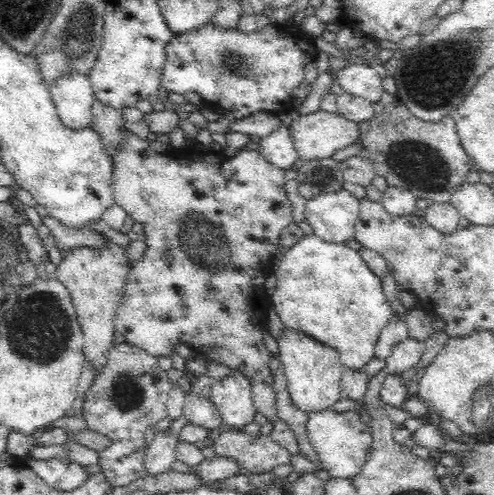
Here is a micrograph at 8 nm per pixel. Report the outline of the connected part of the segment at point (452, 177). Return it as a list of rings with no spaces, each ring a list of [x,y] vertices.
[[[388,93],[382,94],[380,101],[373,102],[373,109],[374,116],[366,122],[359,122],[359,129],[360,142],[370,151],[369,157],[375,174],[383,176],[389,185],[411,190],[417,198],[434,203],[448,203],[452,190],[466,182],[466,176],[474,168],[460,142],[455,120],[450,115],[438,122],[420,120],[408,111],[396,95]]]

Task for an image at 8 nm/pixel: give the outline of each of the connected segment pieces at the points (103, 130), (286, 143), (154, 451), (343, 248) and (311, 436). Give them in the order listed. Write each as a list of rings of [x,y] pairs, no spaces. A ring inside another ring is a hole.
[[[96,99],[92,105],[93,123],[91,128],[102,137],[103,143],[111,155],[114,154],[122,138],[122,120],[120,111],[109,104]]]
[[[285,124],[276,132],[265,136],[263,139],[258,139],[258,142],[262,156],[268,162],[284,170],[290,170],[294,166],[294,162],[299,158],[292,135]]]
[[[168,433],[154,439],[146,448],[143,459],[144,473],[151,478],[162,478],[164,474],[174,472],[175,449],[178,444]]]
[[[306,234],[286,250],[280,264],[273,267],[271,272],[277,280],[270,302],[283,323],[303,330],[312,338],[337,350],[339,359],[346,367],[363,368],[374,358],[379,334],[395,316],[395,312],[383,291],[381,277],[370,270],[357,250],[350,248],[345,242],[326,242],[316,234]]]
[[[331,408],[310,410],[306,424],[309,444],[315,449],[323,471],[327,471],[334,479],[352,479],[358,477],[366,466],[370,454],[374,452],[374,433],[370,425],[362,420],[355,411],[336,412]]]

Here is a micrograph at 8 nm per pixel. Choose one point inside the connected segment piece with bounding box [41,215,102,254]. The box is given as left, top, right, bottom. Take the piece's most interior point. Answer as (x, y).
(66, 238)

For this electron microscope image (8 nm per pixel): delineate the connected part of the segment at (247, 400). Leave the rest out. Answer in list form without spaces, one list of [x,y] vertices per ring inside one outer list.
[[[235,371],[213,382],[208,399],[216,406],[222,424],[236,431],[242,431],[245,426],[252,424],[257,408],[252,398],[250,379],[240,371]]]

